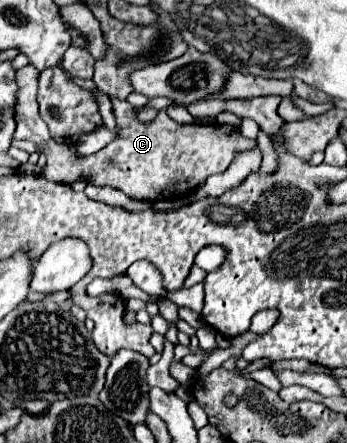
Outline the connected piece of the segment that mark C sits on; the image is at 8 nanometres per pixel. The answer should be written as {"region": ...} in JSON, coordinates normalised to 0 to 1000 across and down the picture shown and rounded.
{"region":[[[323,221],[323,235],[329,235],[329,262],[334,262],[334,275],[346,284],[346,302],[334,316],[323,316],[305,334],[294,334],[288,343],[277,348],[259,348],[259,352],[242,352],[231,361],[219,361],[219,334],[213,330],[179,330],[167,321],[156,321],[144,312],[144,325],[115,339],[133,348],[138,357],[138,370],[133,370],[133,384],[121,388],[133,397],[133,406],[150,406],[150,411],[167,411],[167,415],[207,415],[219,411],[236,393],[248,393],[259,402],[265,415],[282,415],[282,420],[323,420],[323,424],[340,424],[352,429],[357,438],[369,438],[375,447],[392,447],[392,451],[450,451],[450,447],[490,447],[490,442],[519,442],[519,438],[536,438],[571,420],[588,415],[588,406],[605,397],[605,393],[628,393],[628,388],[646,388],[663,366],[674,361],[674,352],[697,339],[715,339],[732,330],[732,316],[715,316],[715,312],[697,312],[686,289],[669,289],[669,284],[634,284],[634,280],[513,280],[501,275],[473,248],[455,253],[455,262],[432,275],[432,280],[409,280],[398,266],[392,266],[392,253],[386,244],[363,230],[363,226],[340,226],[340,221]]]}

